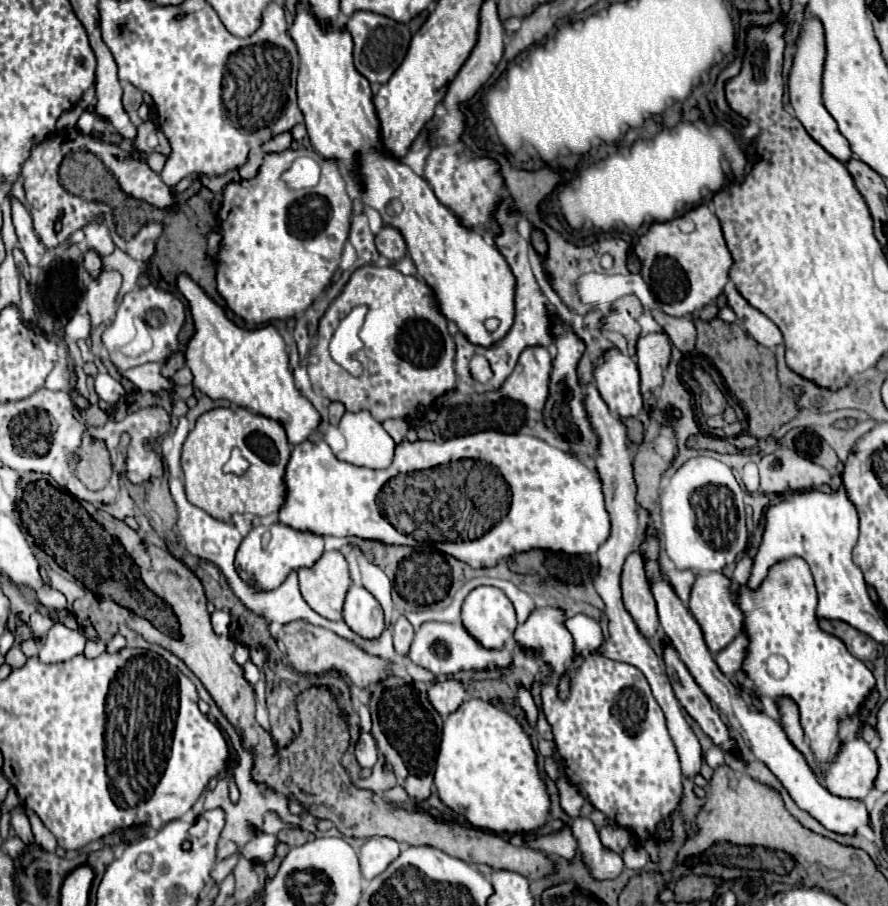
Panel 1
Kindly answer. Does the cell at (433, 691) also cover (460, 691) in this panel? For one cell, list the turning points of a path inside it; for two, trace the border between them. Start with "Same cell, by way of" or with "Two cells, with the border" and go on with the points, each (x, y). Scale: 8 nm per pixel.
Same cell, by way of (445, 691)

